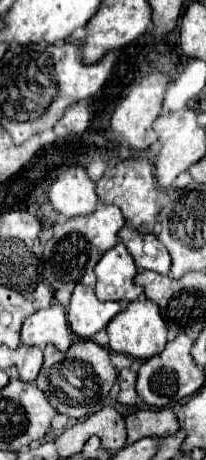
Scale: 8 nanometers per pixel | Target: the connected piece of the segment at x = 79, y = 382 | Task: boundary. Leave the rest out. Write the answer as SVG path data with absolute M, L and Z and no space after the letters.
M85 340L75 342L67 352L59 352L49 344L45 348L45 362L37 376L37 386L45 392L47 400L59 414L67 414L69 418L79 420L87 414L93 414L103 404L115 380L117 370L109 360L107 350L91 340Z

